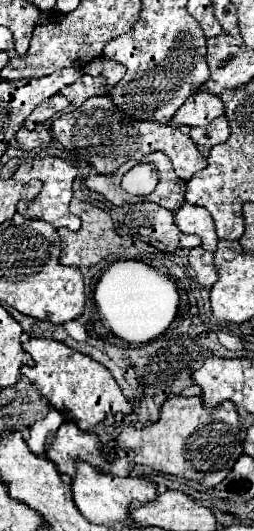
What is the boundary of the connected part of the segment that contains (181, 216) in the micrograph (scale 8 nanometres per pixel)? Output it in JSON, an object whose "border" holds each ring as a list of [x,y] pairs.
{"border":[[[183,202],[179,210],[173,210],[173,214],[175,214],[175,224],[179,226],[181,232],[197,234],[203,240],[201,248],[207,252],[215,252],[217,234],[215,234],[211,214],[207,214],[207,210],[203,210],[201,206],[191,206],[189,202]]]}

